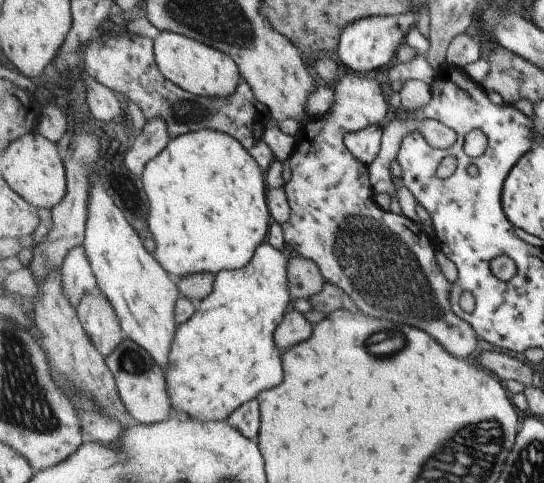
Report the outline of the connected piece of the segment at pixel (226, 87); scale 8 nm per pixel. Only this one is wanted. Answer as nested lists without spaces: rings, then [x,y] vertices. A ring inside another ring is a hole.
[[[161,31],[155,38],[156,63],[172,83],[194,95],[230,97],[239,89],[242,75],[239,64],[227,53],[176,32]]]

